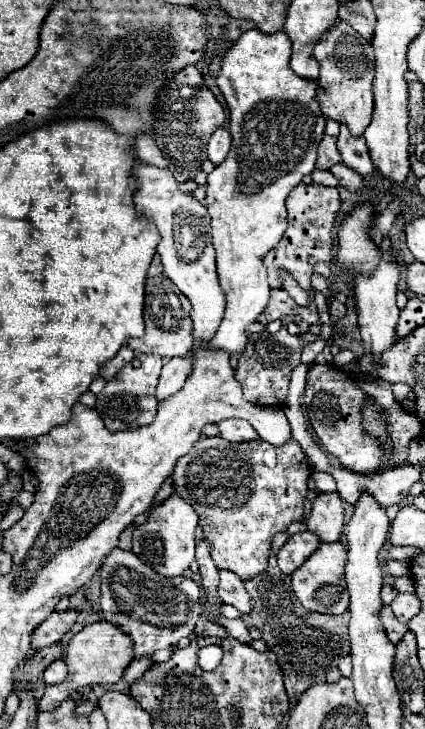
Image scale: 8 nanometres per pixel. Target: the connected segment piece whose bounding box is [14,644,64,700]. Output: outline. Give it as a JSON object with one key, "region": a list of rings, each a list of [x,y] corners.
{"region":[[[54,644],[48,648],[38,650],[30,660],[26,660],[24,664],[20,664],[14,672],[14,678],[20,682],[20,686],[26,686],[28,690],[34,692],[34,696],[40,700],[42,692],[44,692],[44,678],[42,672],[48,664],[52,664],[54,660],[60,660],[64,654],[62,644]]]}

